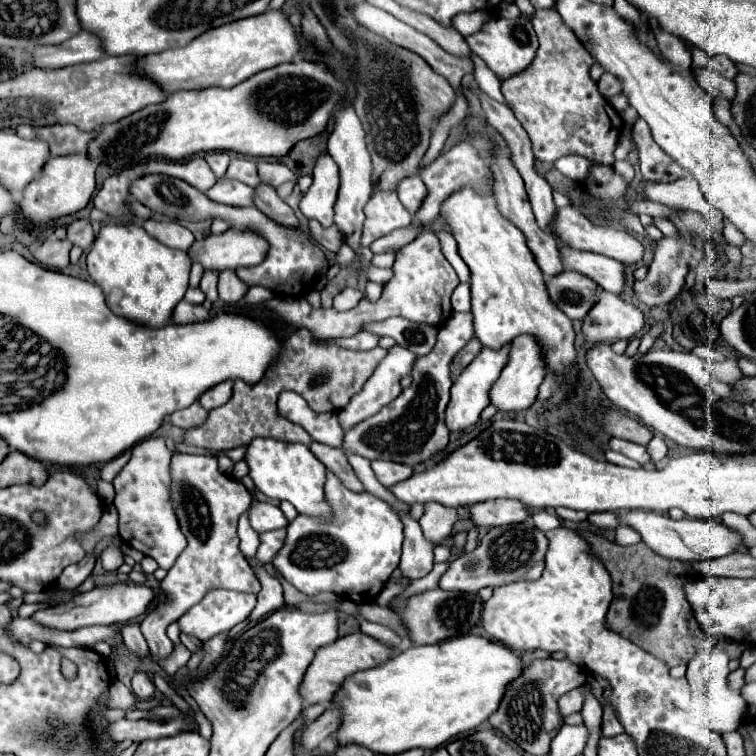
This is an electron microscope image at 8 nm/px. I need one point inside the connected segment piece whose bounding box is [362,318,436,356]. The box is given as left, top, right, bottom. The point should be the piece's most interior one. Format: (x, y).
(419, 338)

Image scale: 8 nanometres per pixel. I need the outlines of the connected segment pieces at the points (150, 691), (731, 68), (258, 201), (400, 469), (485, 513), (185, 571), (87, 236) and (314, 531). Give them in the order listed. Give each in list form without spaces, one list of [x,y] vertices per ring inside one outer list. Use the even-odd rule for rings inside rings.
[[[136,672],[134,678],[132,678],[132,692],[136,694],[136,698],[140,698],[140,700],[148,700],[148,698],[154,696],[156,688],[154,688],[152,680],[148,678],[148,674],[144,674],[144,672]]]
[[[716,56],[716,72],[722,74],[724,78],[734,78],[738,70],[736,70],[734,62],[730,62],[726,56]]]
[[[260,184],[254,190],[254,206],[264,212],[268,218],[276,220],[284,226],[298,226],[298,218],[294,216],[292,208],[276,194],[276,190],[268,184]]]
[[[376,460],[372,462],[372,470],[378,478],[378,482],[386,488],[406,480],[412,476],[412,468],[406,466],[406,464],[396,464],[396,462],[382,462],[382,460]]]
[[[500,498],[500,500],[486,500],[472,506],[472,520],[476,526],[504,526],[524,522],[530,516],[528,506],[520,500]]]
[[[174,454],[170,492],[188,546],[178,556],[176,564],[168,570],[168,576],[160,582],[160,588],[164,592],[164,604],[154,606],[140,622],[150,652],[158,658],[168,656],[174,648],[166,636],[166,628],[174,620],[178,620],[190,606],[198,604],[208,590],[224,588],[252,594],[260,590],[260,582],[252,576],[252,568],[240,552],[240,540],[236,534],[238,518],[250,508],[252,502],[252,494],[244,488],[244,484],[222,474],[218,470],[216,456]]]
[[[74,220],[70,226],[68,226],[68,240],[74,244],[74,246],[80,246],[84,250],[88,250],[94,242],[94,230],[92,230],[92,224],[90,220]]]
[[[328,472],[324,490],[328,504],[334,508],[334,518],[320,520],[298,514],[296,520],[288,524],[284,546],[274,556],[272,564],[292,586],[308,596],[334,592],[352,602],[374,602],[400,562],[400,518],[376,496],[370,496],[368,492],[356,494],[344,488],[334,472]]]

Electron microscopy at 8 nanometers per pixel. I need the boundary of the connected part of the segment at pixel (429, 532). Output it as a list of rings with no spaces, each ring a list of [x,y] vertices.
[[[426,502],[424,514],[420,518],[420,526],[426,538],[430,538],[430,542],[440,542],[442,536],[452,534],[452,526],[456,520],[458,520],[458,514],[454,508],[446,508],[436,502]]]

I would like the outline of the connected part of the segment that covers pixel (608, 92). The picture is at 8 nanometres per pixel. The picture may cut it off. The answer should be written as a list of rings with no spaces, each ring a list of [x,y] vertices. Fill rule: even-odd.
[[[604,72],[602,78],[598,80],[598,88],[600,88],[600,92],[602,92],[604,98],[612,98],[612,96],[616,96],[622,90],[622,84],[616,82],[616,74]]]

